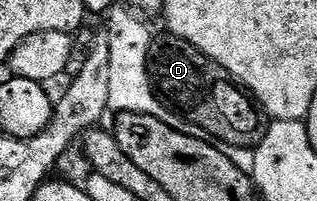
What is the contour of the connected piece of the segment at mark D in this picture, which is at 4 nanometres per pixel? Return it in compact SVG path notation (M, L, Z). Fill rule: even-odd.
M172 34L164 35L161 37L158 35L151 40L148 61L149 77L161 100L182 119L193 123L200 129L207 130L219 142L229 143L235 147L256 149L265 136L266 130L266 125L261 124L263 116L258 105L234 83L229 72L223 70L223 66L219 66L214 60L207 58L207 54L203 54L195 46L191 46L191 42Z

